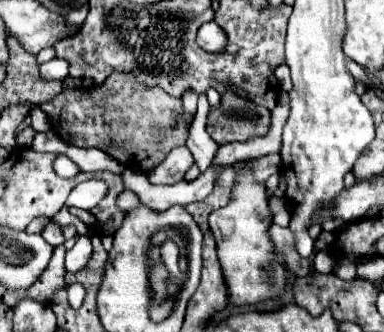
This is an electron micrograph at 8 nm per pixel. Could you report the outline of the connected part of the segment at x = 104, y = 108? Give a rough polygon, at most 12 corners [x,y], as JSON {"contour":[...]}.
{"contour":[[111,74],[41,104],[61,140],[153,170],[181,100]]}

